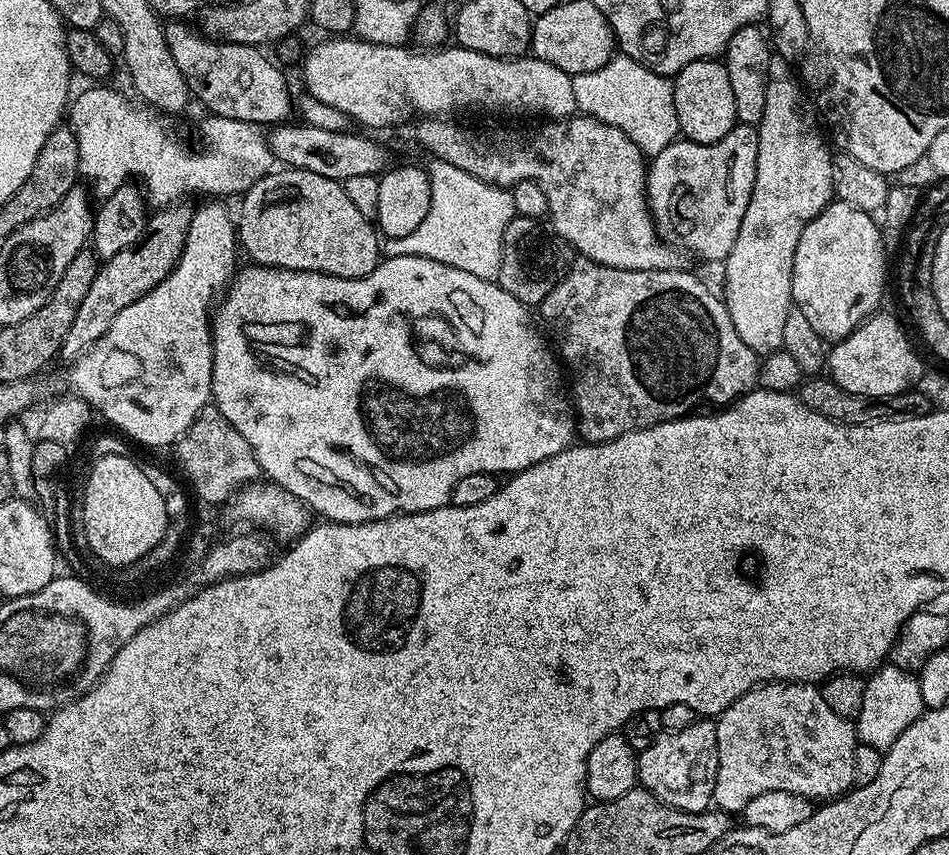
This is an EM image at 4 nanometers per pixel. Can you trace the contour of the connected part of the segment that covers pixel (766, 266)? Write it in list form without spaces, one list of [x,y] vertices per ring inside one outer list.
[[[779,54],[773,55],[768,67],[766,110],[762,110],[758,125],[754,190],[750,194],[750,206],[746,206],[746,218],[742,218],[742,226],[738,226],[734,250],[730,250],[728,259],[722,264],[722,299],[728,307],[730,322],[734,322],[738,338],[742,338],[742,342],[760,358],[783,349],[786,314],[794,307],[792,275],[798,238],[802,238],[802,230],[807,224],[834,200],[833,153],[828,152],[829,141],[825,133],[820,133],[808,117],[804,100],[806,104],[805,93],[792,65]]]

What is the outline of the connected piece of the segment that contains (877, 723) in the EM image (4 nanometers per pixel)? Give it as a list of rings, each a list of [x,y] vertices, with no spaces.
[[[891,662],[885,663],[864,680],[862,710],[854,717],[859,743],[887,750],[898,734],[902,734],[902,730],[913,724],[925,710],[919,679],[905,668],[898,668]]]

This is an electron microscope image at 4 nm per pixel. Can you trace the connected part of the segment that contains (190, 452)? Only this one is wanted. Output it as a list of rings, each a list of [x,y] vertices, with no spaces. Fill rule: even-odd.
[[[214,406],[200,411],[196,420],[184,432],[174,445],[176,460],[184,471],[183,479],[190,485],[191,491],[201,496],[208,504],[220,504],[229,499],[237,490],[249,482],[261,479],[258,458],[254,450],[250,450],[250,442],[222,418],[222,414]]]

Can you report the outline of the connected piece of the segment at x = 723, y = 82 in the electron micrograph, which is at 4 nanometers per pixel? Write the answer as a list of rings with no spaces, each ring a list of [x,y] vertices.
[[[719,59],[690,62],[681,72],[676,73],[674,83],[674,110],[678,114],[683,139],[699,144],[713,144],[737,124],[734,110],[734,90],[730,90],[730,74]]]

